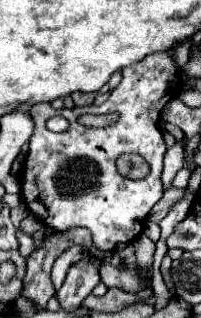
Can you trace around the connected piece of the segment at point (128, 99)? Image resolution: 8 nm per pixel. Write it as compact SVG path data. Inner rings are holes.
M174 51L168 53L154 53L146 59L124 67L122 69L122 83L110 93L110 97L100 105L88 105L88 107L74 107L74 109L54 109L50 103L38 103L30 107L28 115L34 121L34 133L30 137L30 151L24 161L22 169L22 199L32 215L36 215L44 225L52 227L54 231L70 231L74 227L86 227L92 233L92 245L100 251L116 251L120 243L132 243L144 227L144 221L150 213L150 209L160 201L162 197L162 167L164 167L164 153L166 143L160 131L160 113L168 101L172 101L180 91L180 73L174 65ZM82 113L94 113L94 115L106 115L106 113L118 113L118 119L114 125L102 127L102 129L88 129L82 125L76 125L78 115ZM62 115L70 121L68 131L64 133L52 133L46 129L46 119ZM122 153L136 153L142 155L150 163L148 177L140 181L132 181L128 177L122 177L116 171L116 159Z

